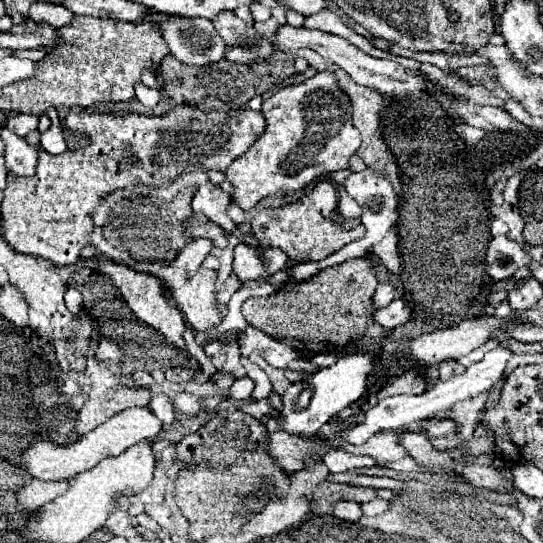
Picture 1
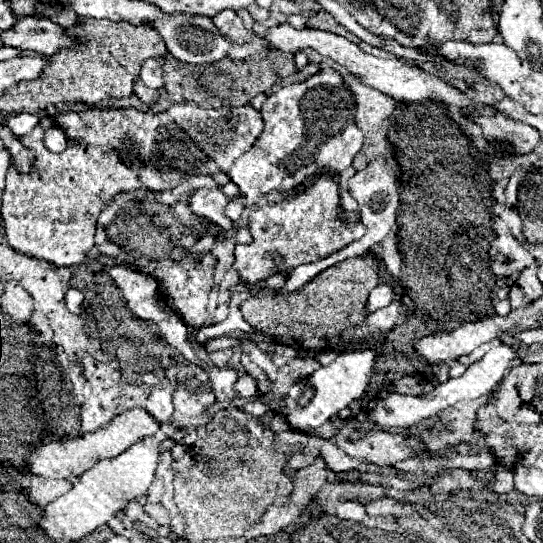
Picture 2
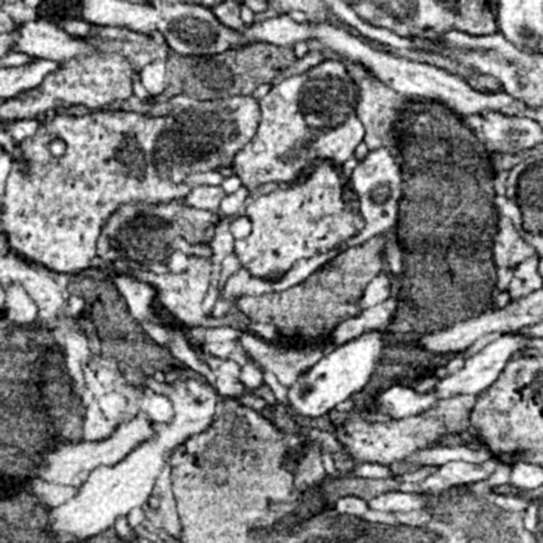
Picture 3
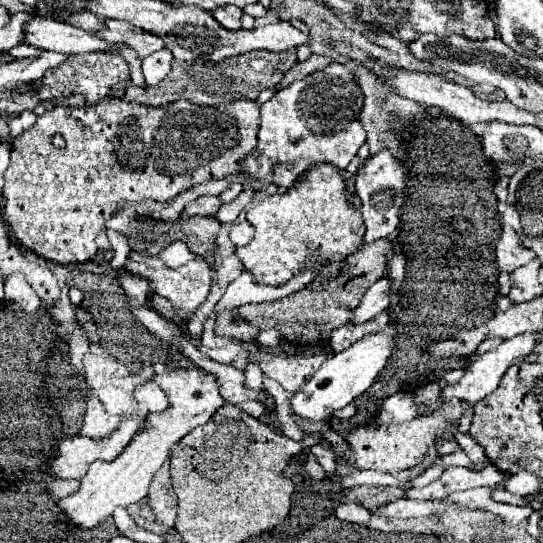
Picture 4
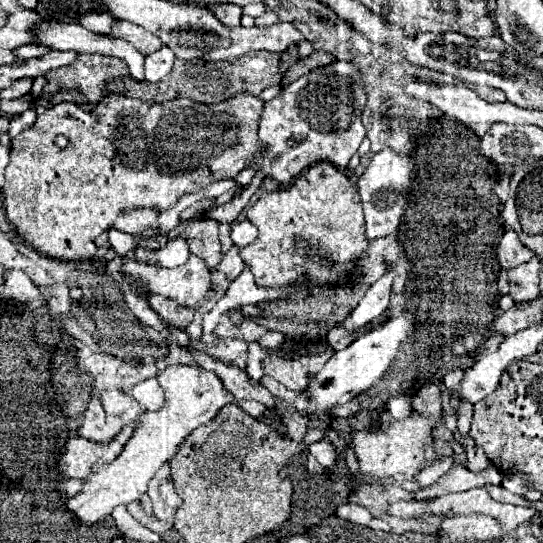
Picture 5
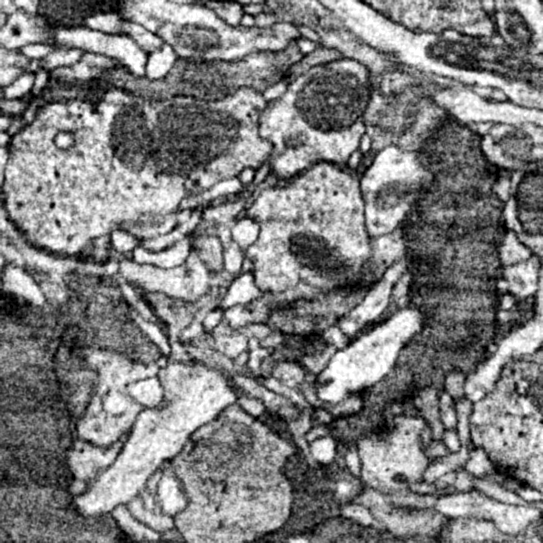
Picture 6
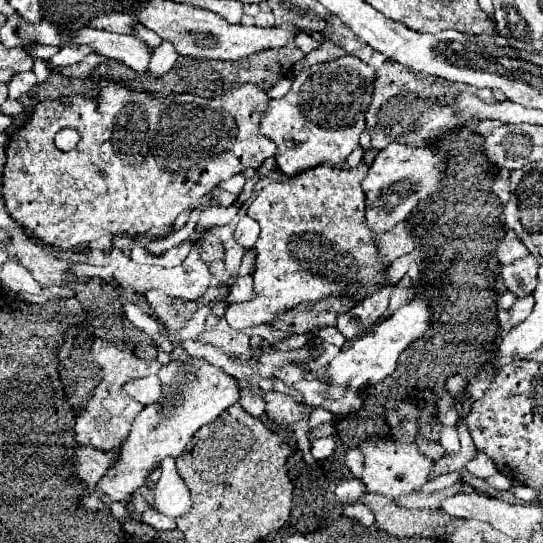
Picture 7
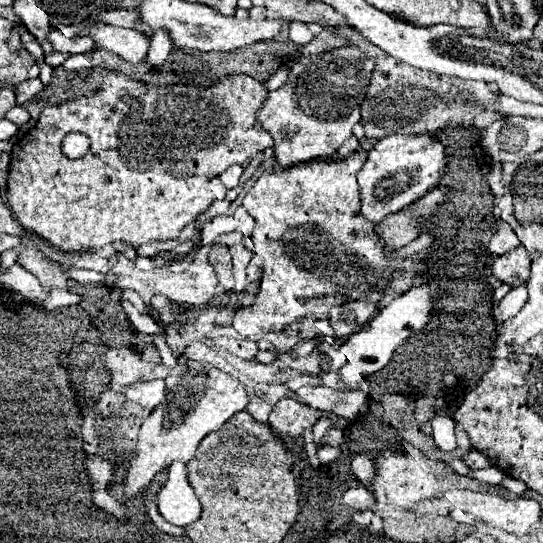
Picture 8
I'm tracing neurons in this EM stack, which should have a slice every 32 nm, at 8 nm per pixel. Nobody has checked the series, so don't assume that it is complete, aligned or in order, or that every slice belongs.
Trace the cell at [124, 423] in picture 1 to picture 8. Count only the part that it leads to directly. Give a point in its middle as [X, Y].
[100, 472]

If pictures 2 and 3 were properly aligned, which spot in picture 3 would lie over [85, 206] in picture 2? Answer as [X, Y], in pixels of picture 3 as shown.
[86, 213]

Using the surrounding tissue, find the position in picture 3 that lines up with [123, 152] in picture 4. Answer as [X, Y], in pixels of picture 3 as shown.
[124, 159]

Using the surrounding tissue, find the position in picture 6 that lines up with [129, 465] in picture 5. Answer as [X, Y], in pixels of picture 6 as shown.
[129, 465]

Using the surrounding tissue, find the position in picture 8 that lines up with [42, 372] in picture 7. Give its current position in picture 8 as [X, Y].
[48, 379]

